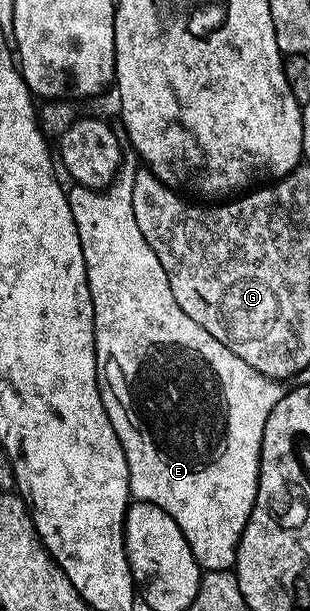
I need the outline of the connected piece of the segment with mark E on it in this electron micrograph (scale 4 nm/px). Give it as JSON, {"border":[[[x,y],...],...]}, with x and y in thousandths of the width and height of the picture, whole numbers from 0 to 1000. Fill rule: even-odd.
{"border":[[[406,264],[342,311],[287,313],[239,303],[219,313],[297,480],[323,650],[413,755],[423,812],[529,833],[581,859],[655,936],[735,935],[768,910],[768,887],[829,813],[852,696],[916,633],[900,622],[813,604],[800,591],[774,591],[748,571],[710,565],[671,538],[645,538],[568,499],[542,447],[465,394],[465,381],[439,368],[439,349],[426,349],[426,303],[445,278]]]}

